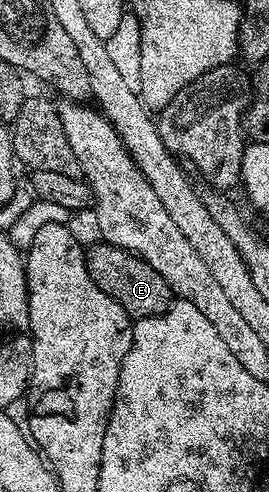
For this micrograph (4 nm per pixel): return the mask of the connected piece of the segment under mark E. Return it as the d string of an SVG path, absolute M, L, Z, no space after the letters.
M105 243L93 245L86 249L86 266L96 287L116 299L116 303L124 307L131 319L160 315L170 307L172 294L168 283L164 283L163 277L153 267L148 267L144 259L134 256L126 249Z

